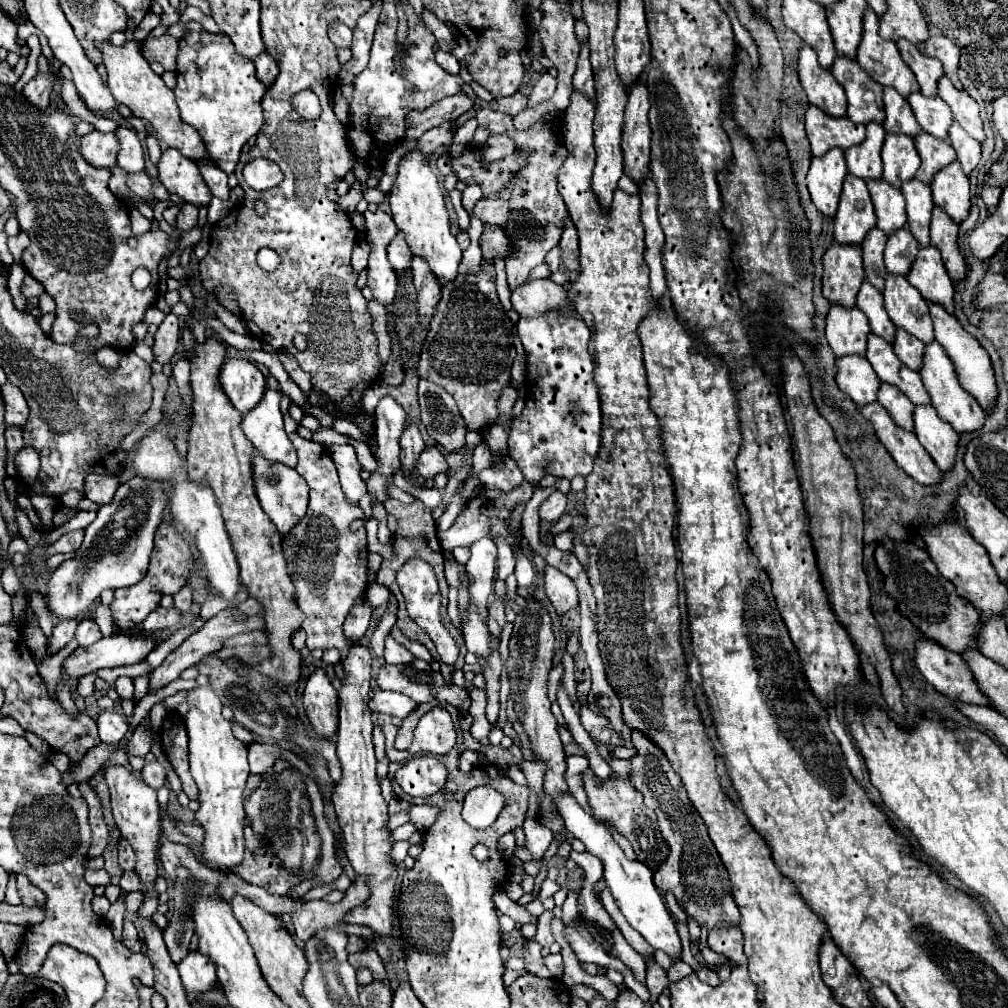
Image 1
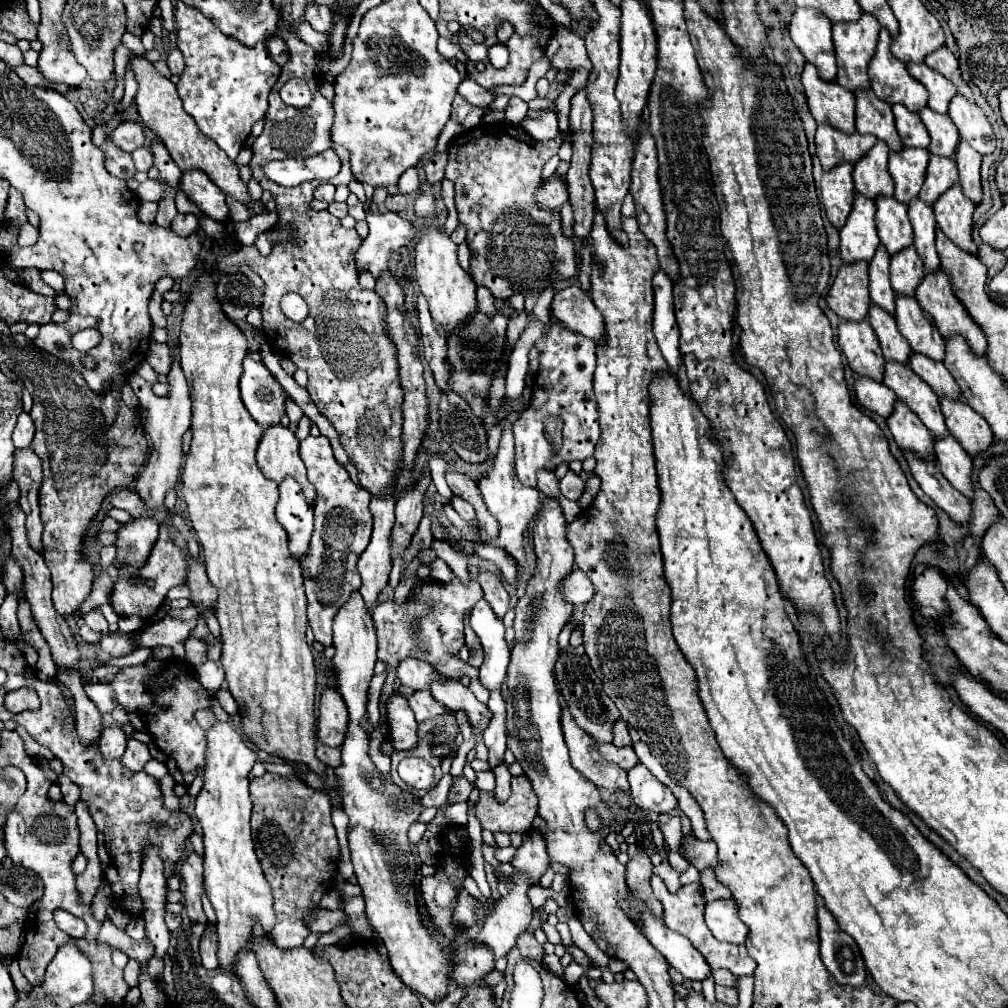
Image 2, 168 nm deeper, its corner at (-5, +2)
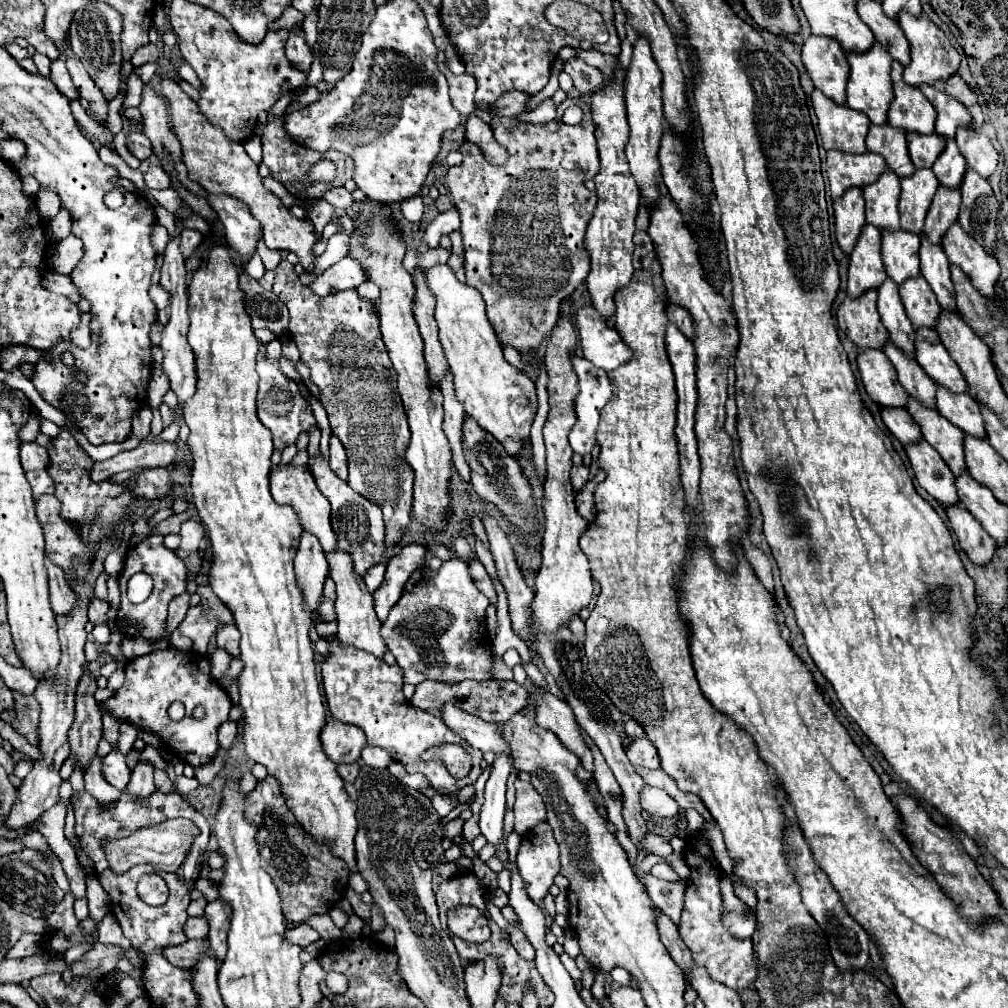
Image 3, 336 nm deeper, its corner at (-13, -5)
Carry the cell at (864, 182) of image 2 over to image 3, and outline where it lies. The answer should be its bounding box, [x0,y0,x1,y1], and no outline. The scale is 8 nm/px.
[863,168,901,230]

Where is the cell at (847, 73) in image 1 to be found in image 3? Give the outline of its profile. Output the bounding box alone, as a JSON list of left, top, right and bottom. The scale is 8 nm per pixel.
[867,124,915,178]

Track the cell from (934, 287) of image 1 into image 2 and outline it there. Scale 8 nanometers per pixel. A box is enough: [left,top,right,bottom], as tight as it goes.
[917,271,987,357]

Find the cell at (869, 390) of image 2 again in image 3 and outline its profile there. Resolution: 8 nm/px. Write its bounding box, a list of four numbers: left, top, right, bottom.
[881,408,921,446]

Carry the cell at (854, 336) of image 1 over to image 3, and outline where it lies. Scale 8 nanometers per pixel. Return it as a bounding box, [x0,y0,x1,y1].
[857,348,907,406]

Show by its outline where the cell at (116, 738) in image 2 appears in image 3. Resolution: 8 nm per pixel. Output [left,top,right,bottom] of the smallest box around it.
[103,748,129,790]

